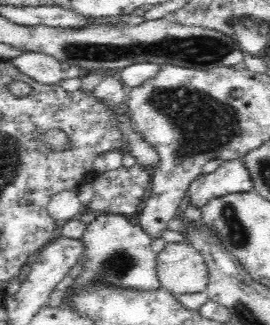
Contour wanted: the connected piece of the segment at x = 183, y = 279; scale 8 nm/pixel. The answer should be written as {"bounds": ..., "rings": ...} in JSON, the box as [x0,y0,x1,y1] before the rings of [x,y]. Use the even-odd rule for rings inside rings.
{"bounds":[157,241,208,294],"rings":[[[184,241],[166,243],[164,249],[157,254],[157,278],[161,288],[171,294],[194,294],[206,291],[208,270],[205,260],[189,244]]]}

